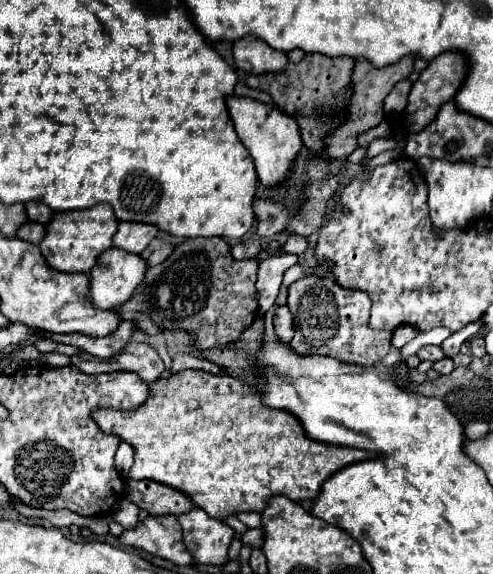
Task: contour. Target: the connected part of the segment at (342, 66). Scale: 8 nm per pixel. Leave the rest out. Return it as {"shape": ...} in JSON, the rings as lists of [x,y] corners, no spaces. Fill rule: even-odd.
{"shape":[[[307,53],[301,63],[289,63],[287,69],[281,73],[249,75],[247,85],[251,87],[253,83],[253,87],[269,93],[275,105],[299,123],[305,147],[309,147],[311,151],[319,151],[323,147],[323,135],[335,129],[345,113],[347,99],[351,95],[349,85],[351,85],[353,65],[355,61],[351,57],[327,57],[321,53]],[[323,109],[325,109],[325,125],[323,125]]]}

